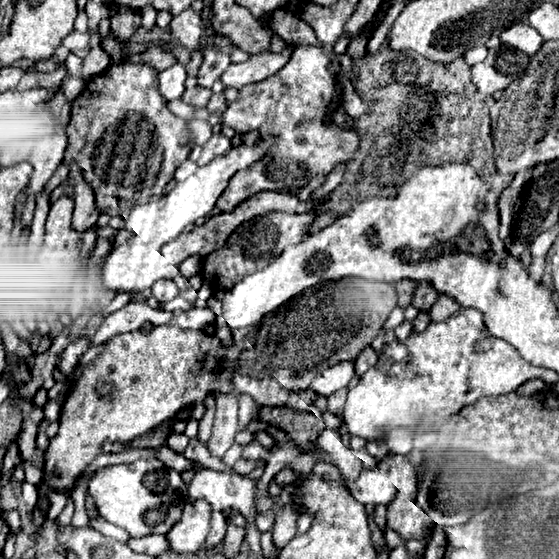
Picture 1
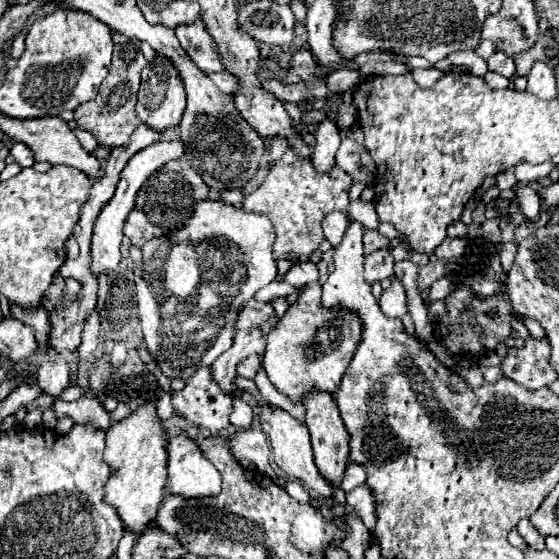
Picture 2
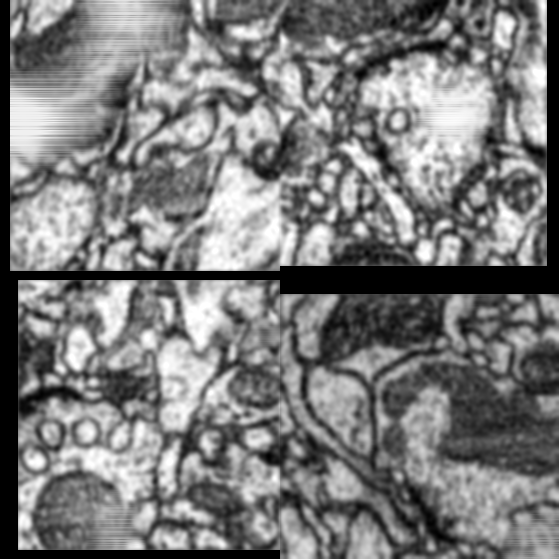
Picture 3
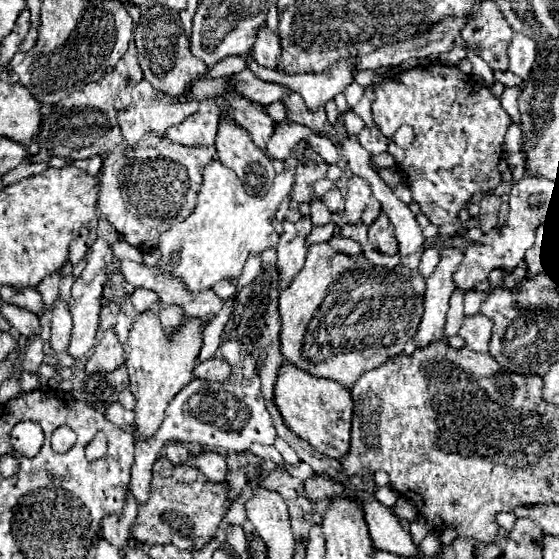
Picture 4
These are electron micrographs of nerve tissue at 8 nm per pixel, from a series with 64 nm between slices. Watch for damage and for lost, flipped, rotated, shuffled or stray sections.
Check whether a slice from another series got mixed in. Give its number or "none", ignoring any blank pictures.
1

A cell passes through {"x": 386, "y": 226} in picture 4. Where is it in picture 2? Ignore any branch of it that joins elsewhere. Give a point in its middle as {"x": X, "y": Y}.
{"x": 379, "y": 265}

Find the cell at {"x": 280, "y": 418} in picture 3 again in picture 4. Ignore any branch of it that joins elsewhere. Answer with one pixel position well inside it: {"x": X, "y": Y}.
{"x": 218, "y": 416}

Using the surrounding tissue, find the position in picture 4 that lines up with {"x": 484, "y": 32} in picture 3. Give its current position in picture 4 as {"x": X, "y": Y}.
{"x": 501, "y": 64}

